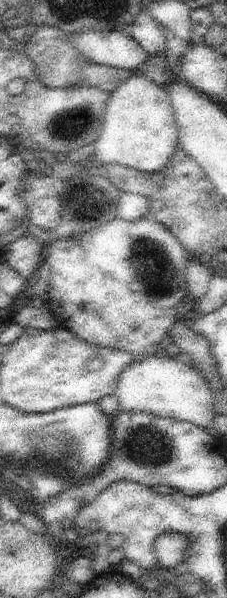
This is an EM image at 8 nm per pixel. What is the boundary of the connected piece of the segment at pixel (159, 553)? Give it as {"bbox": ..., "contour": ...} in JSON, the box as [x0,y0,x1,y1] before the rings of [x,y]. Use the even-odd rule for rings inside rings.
{"bbox":[155,531,191,571],"contour":[[[163,531],[155,539],[155,557],[159,559],[159,567],[173,571],[173,567],[181,561],[187,561],[187,553],[191,549],[191,539],[183,537],[183,533]]]}

